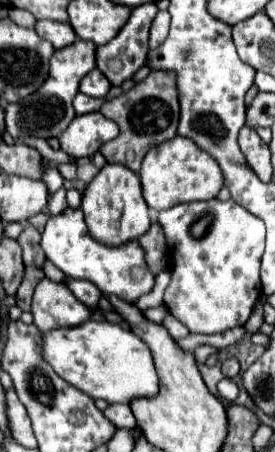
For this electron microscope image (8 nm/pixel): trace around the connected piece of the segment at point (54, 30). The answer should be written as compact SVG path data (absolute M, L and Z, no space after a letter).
M37 20L37 24L35 24L35 32L37 32L41 38L49 40L57 50L59 50L59 48L65 48L65 46L69 46L71 42L77 40L75 30L71 28L69 22Z

